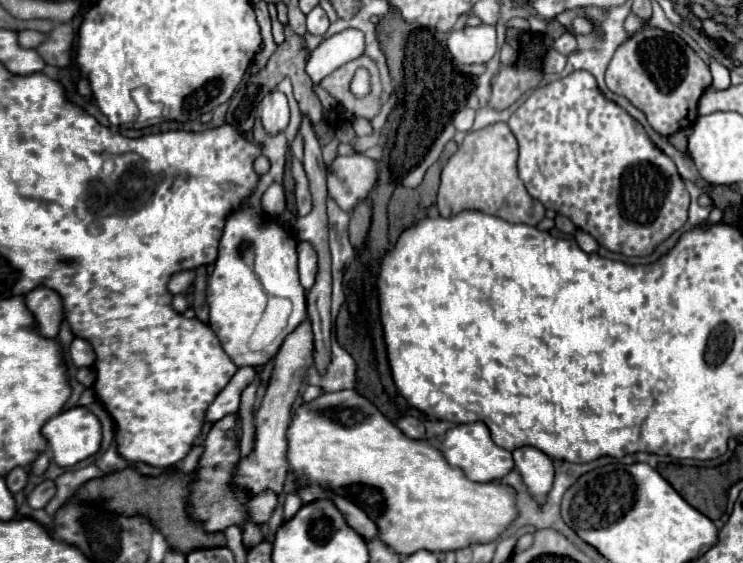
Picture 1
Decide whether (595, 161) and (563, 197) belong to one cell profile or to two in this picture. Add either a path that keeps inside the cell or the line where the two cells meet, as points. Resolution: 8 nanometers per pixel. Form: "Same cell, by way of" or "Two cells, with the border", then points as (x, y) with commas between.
Same cell, by way of (580, 175), (574, 179)

